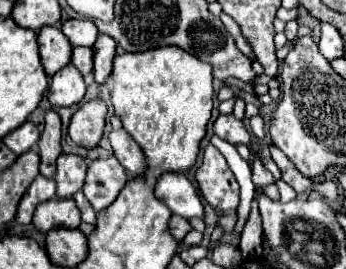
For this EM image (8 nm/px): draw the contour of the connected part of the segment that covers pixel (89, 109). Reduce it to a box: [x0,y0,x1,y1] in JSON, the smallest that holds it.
[69,100,107,150]

